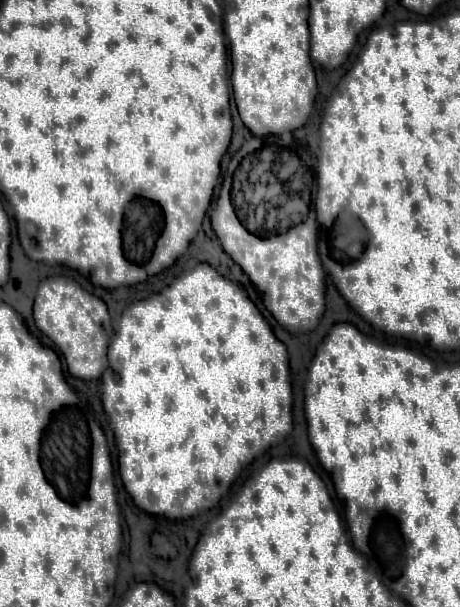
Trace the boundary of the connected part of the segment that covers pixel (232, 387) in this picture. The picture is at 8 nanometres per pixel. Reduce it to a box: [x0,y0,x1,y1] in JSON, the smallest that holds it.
[101,263,293,519]

